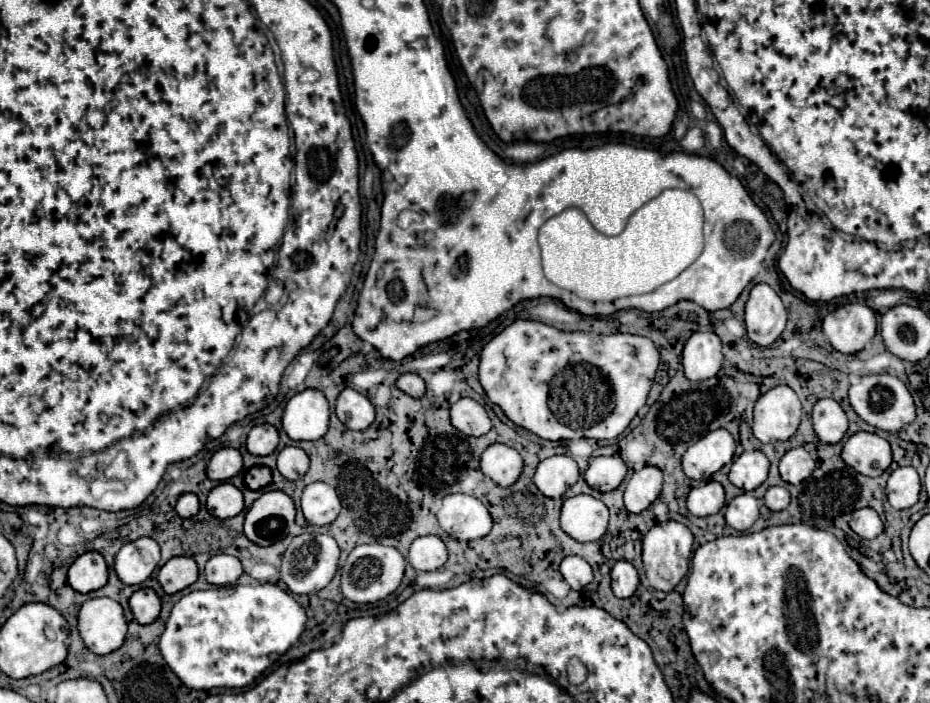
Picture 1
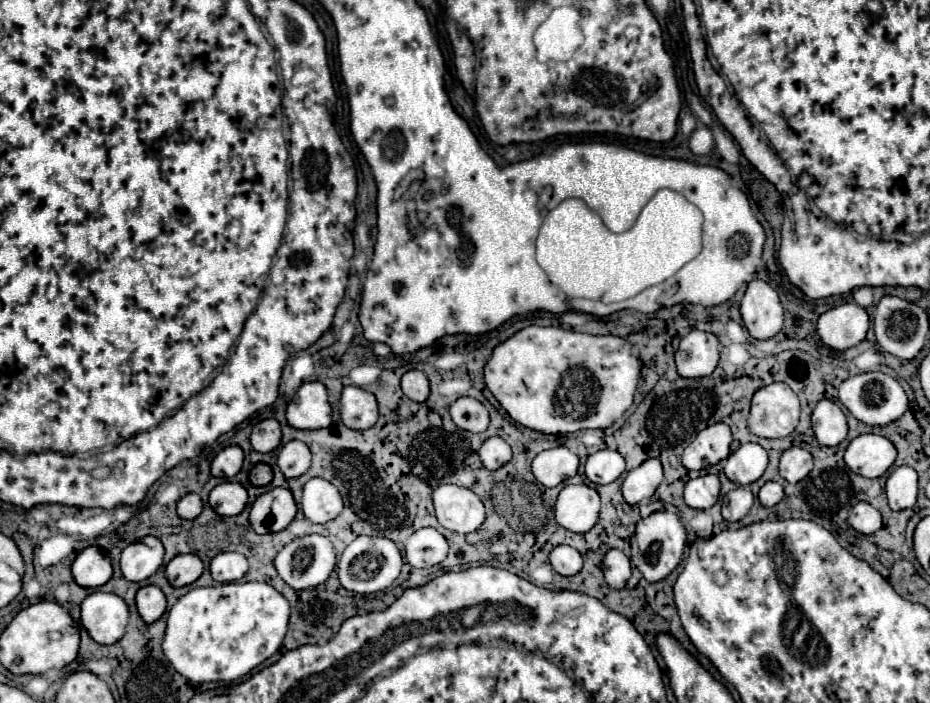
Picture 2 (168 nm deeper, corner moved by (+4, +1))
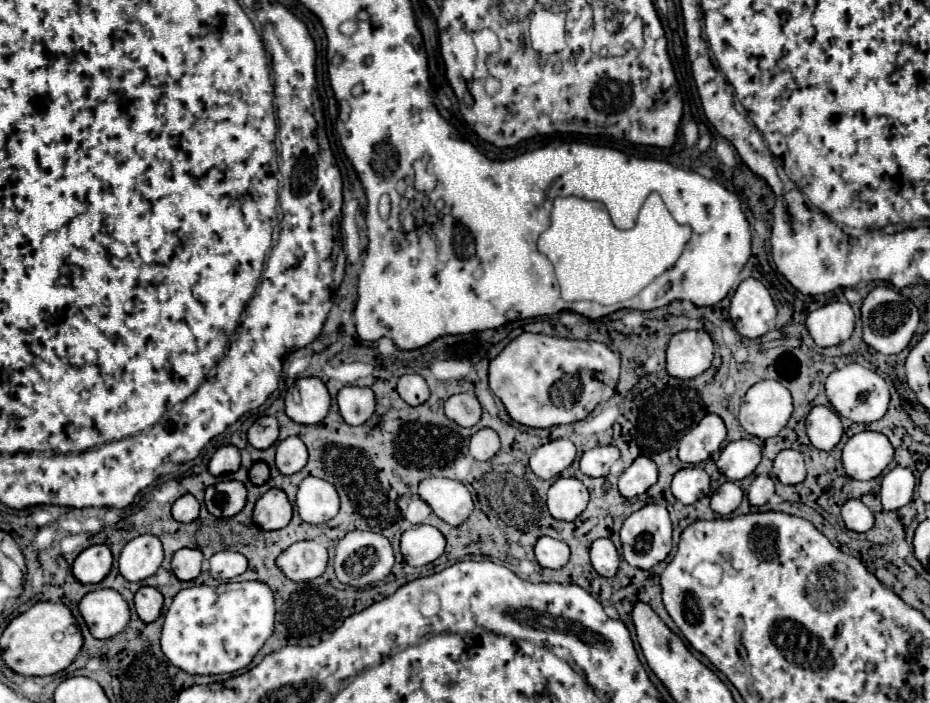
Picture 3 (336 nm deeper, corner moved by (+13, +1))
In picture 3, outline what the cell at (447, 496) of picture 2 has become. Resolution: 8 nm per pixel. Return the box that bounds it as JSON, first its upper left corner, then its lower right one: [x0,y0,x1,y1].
[418,478,474,526]

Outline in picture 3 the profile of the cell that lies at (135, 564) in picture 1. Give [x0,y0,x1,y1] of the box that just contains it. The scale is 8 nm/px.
[118,534,164,582]

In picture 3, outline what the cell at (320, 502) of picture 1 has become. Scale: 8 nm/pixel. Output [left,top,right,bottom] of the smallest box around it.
[296,476,338,524]

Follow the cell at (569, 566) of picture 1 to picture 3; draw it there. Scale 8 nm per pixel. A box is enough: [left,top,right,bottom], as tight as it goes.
[534,536,570,570]

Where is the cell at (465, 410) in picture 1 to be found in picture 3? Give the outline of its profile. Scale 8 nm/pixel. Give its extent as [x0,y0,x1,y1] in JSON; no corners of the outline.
[444,394,482,428]

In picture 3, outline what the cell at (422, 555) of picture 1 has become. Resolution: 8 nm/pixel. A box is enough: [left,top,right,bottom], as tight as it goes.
[400,526,446,566]

